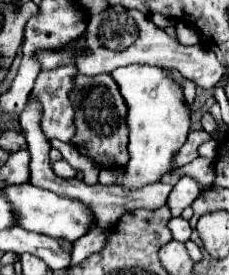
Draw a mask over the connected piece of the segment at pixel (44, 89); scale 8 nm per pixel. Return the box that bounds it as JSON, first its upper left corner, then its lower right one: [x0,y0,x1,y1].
[31,66,75,142]

